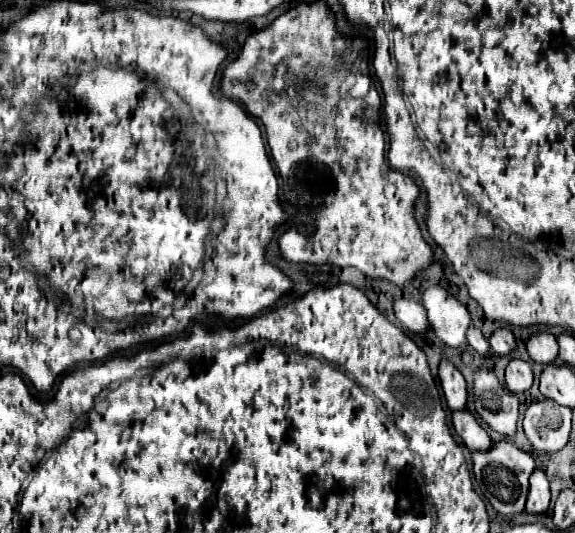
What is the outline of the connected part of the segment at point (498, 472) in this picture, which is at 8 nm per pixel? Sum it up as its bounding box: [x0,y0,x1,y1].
[474,441,536,517]

